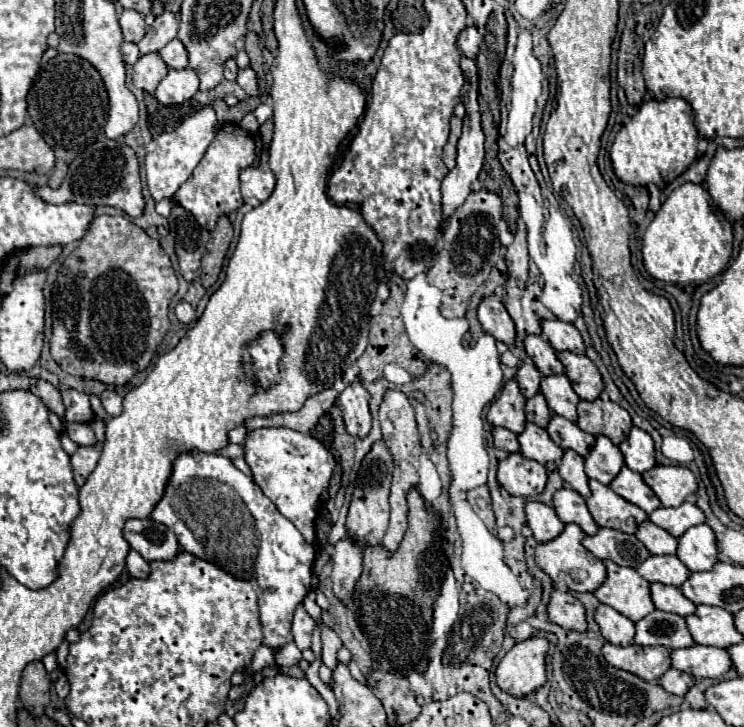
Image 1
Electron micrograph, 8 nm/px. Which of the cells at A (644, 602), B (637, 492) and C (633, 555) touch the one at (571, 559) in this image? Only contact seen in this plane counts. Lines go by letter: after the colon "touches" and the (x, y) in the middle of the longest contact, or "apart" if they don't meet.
A: touches (605, 578)
B: apart
C: touches (590, 551)

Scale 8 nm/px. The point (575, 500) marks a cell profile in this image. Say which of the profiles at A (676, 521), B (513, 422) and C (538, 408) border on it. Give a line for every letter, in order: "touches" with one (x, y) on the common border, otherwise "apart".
A: apart
B: apart
C: apart

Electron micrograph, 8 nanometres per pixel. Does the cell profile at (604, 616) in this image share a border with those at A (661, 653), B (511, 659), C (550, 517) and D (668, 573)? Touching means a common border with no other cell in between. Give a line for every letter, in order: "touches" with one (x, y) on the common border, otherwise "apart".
A: touches (619, 645)
B: apart
C: apart
D: apart

